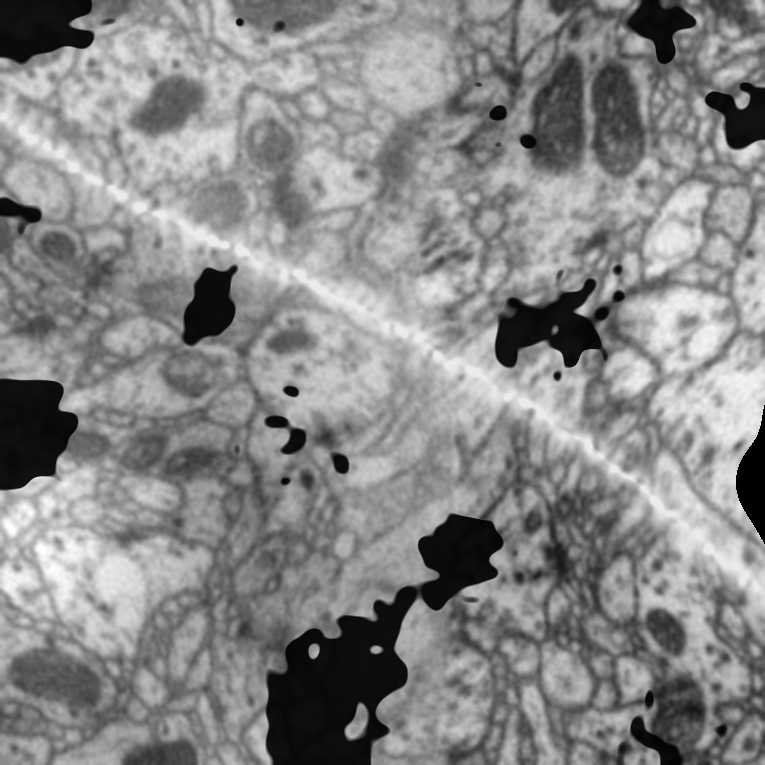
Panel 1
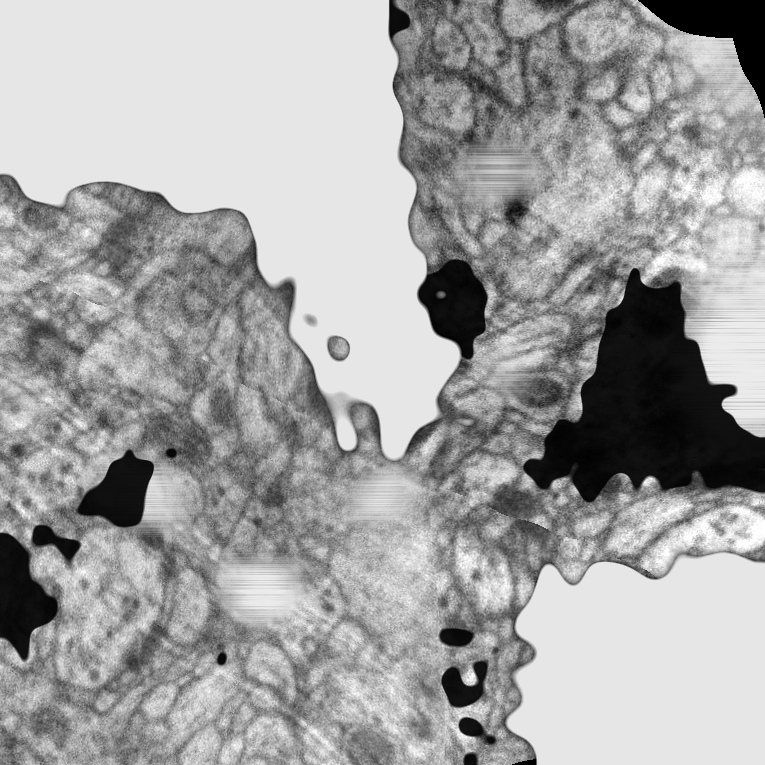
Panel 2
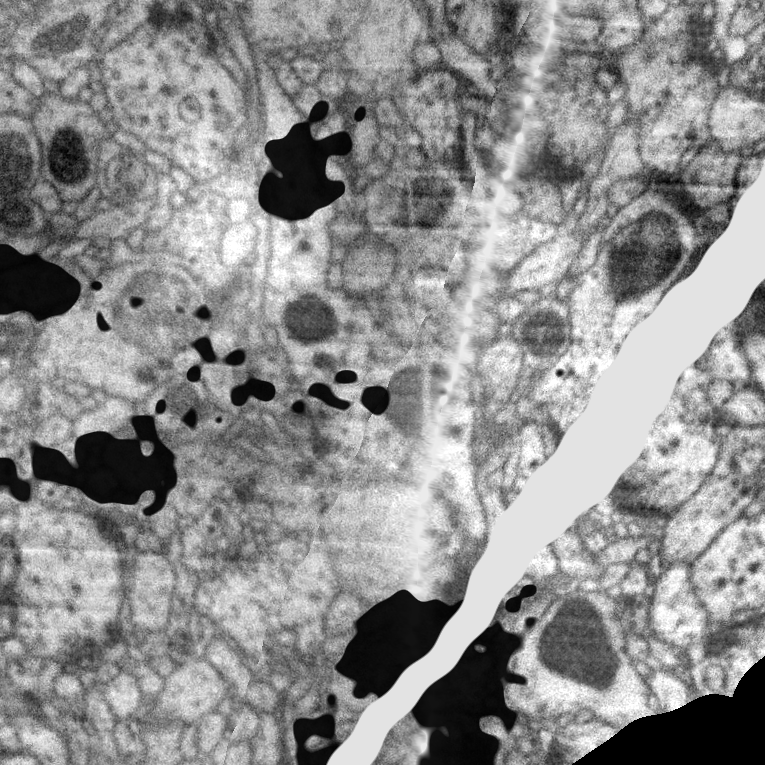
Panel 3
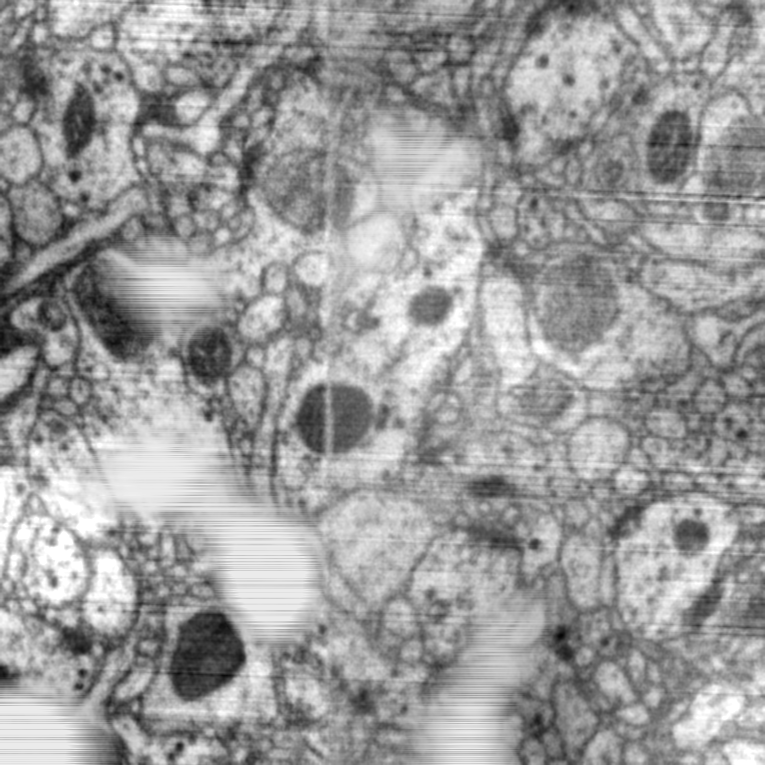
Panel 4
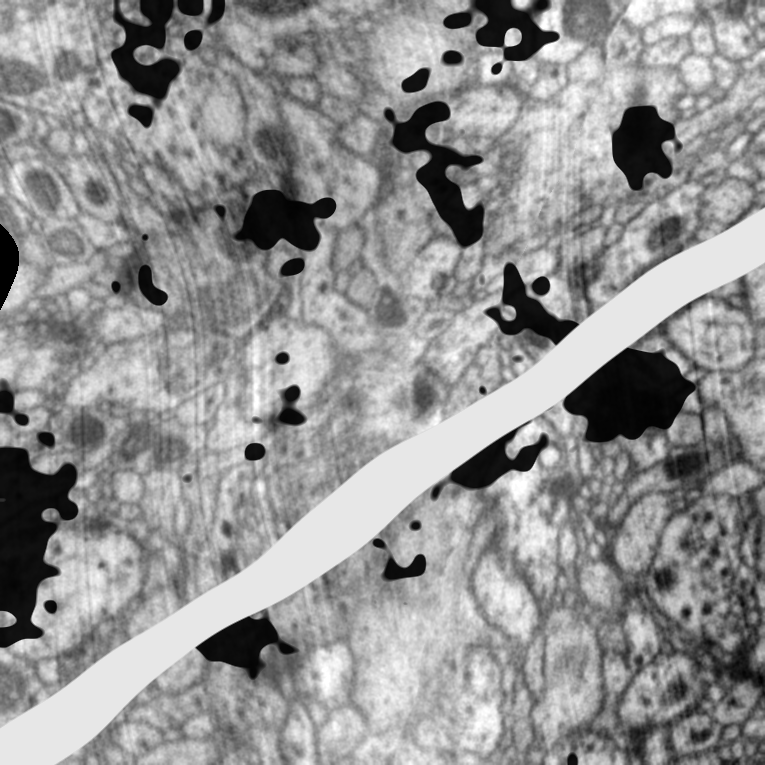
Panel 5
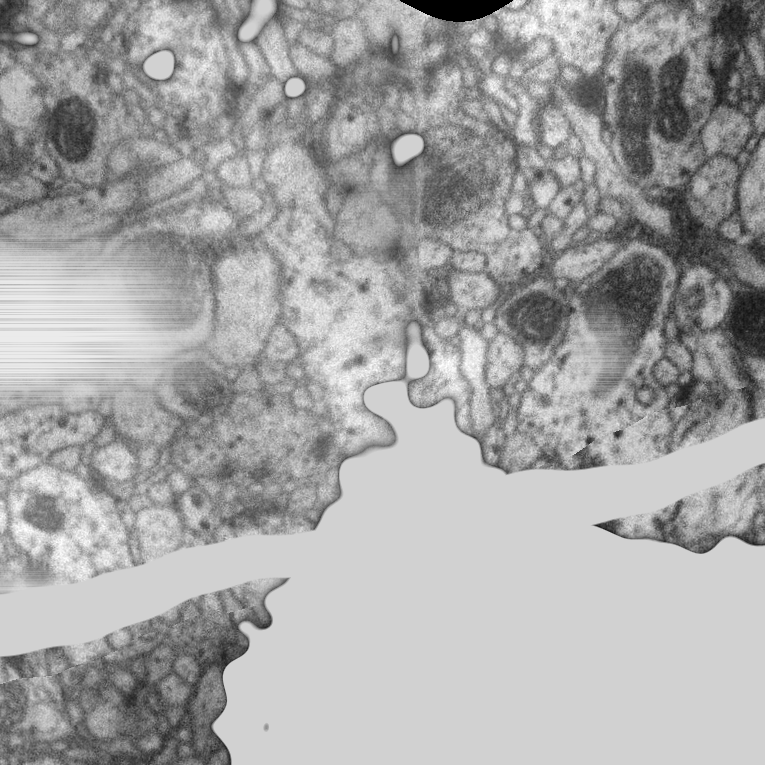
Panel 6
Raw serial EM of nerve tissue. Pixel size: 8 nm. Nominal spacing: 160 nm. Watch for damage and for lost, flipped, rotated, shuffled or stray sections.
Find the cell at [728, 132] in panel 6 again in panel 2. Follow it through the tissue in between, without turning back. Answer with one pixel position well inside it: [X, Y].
[757, 192]

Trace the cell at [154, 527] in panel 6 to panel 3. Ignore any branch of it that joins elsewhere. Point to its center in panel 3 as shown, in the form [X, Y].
[151, 576]

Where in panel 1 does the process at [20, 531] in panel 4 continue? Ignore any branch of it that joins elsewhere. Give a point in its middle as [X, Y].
[675, 595]

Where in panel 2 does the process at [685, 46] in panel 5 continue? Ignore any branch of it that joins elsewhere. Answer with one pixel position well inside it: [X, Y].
[606, 88]

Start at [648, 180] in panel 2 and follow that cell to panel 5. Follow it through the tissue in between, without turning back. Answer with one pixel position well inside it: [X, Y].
[748, 93]

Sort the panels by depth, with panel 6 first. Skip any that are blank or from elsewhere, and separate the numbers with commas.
6, 4, 3, 2, 5, 1

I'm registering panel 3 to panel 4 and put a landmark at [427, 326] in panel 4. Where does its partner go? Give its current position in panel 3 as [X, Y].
[314, 338]

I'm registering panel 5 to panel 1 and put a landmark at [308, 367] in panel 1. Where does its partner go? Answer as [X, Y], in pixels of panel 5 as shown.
[282, 368]

